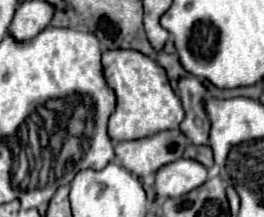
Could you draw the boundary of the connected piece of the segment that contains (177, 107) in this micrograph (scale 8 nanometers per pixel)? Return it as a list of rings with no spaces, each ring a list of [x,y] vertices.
[[[106,50],[102,54],[102,72],[106,84],[116,92],[116,108],[108,120],[112,142],[140,140],[162,130],[172,130],[184,118],[180,98],[172,92],[164,68],[136,50]]]

